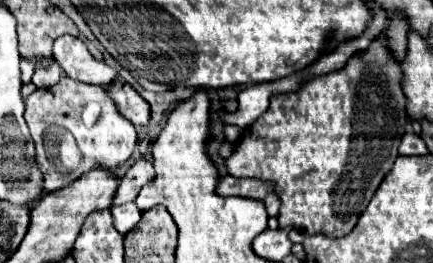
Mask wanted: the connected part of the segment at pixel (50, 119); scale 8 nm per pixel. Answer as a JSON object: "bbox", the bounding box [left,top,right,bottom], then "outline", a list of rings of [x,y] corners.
{"bbox":[25,75,137,193],"outline":[[[63,75],[61,81],[57,85],[53,85],[51,89],[37,89],[35,93],[31,93],[31,99],[25,101],[25,121],[29,125],[31,137],[35,141],[37,151],[41,153],[41,157],[47,157],[43,141],[45,141],[45,129],[49,125],[57,125],[57,127],[71,131],[83,153],[81,165],[69,173],[53,169],[53,163],[51,165],[37,163],[43,173],[43,191],[45,193],[59,191],[59,189],[67,187],[71,181],[83,177],[85,173],[89,173],[93,169],[115,171],[115,167],[119,167],[119,163],[125,163],[131,157],[135,143],[137,143],[137,131],[135,131],[133,123],[127,121],[115,109],[115,103],[111,101],[111,97],[107,95],[107,91],[103,87],[87,85],[81,81],[75,81],[67,75]]]}

